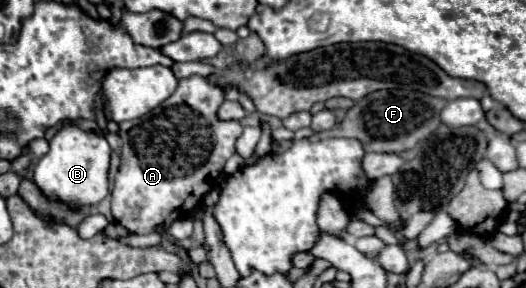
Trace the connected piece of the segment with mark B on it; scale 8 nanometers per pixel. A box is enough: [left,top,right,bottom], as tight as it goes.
[33,124,111,210]

